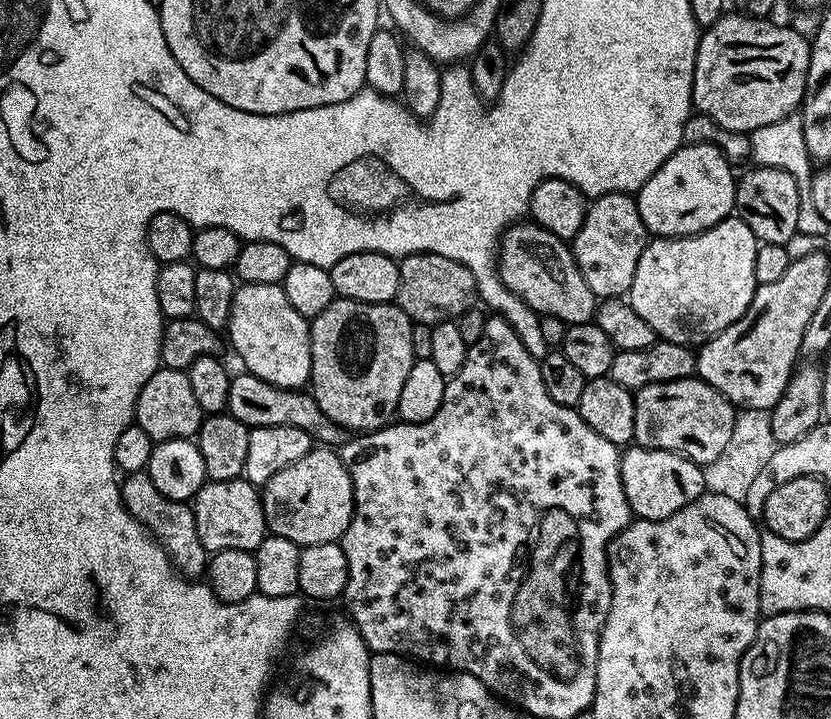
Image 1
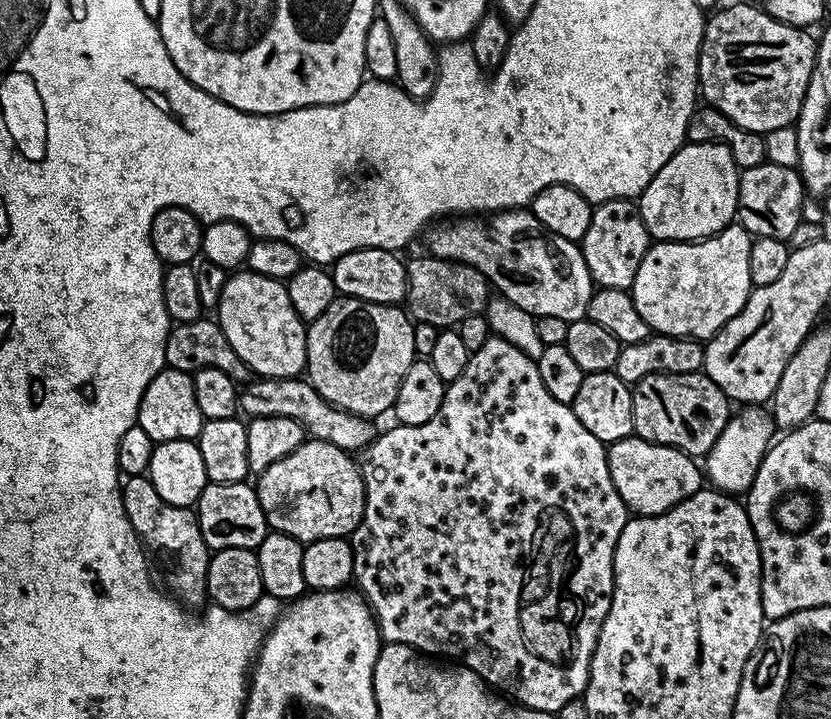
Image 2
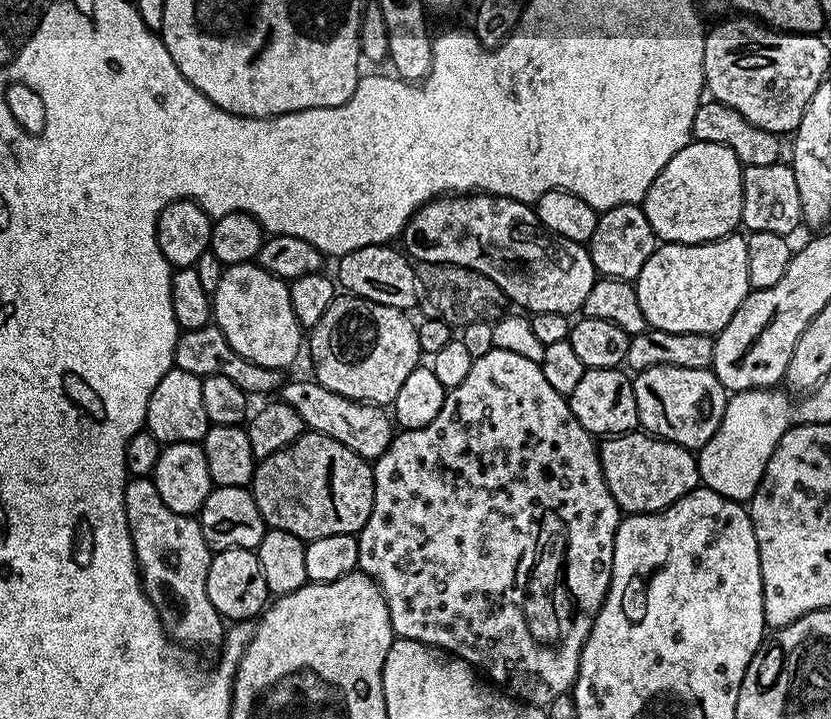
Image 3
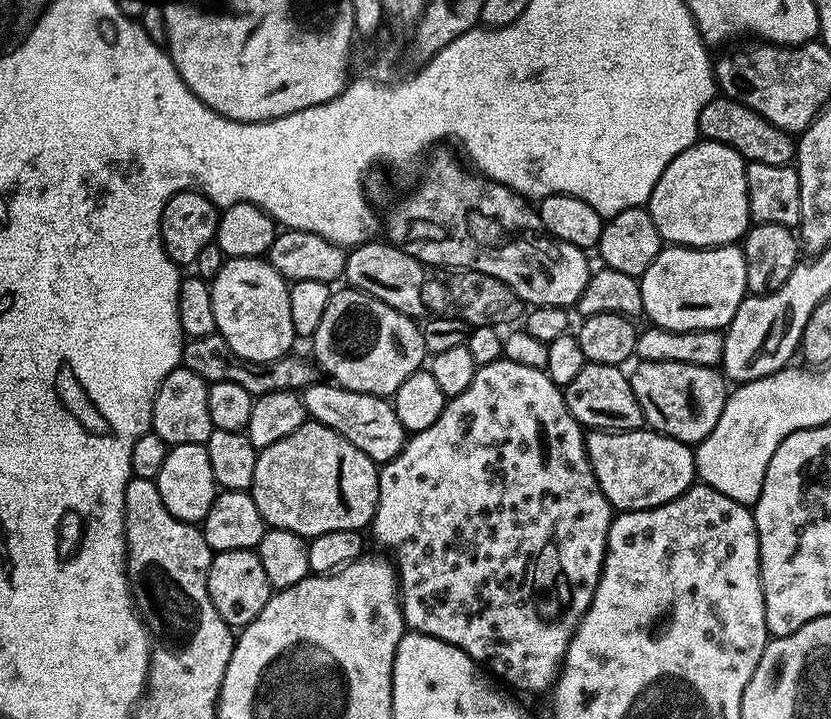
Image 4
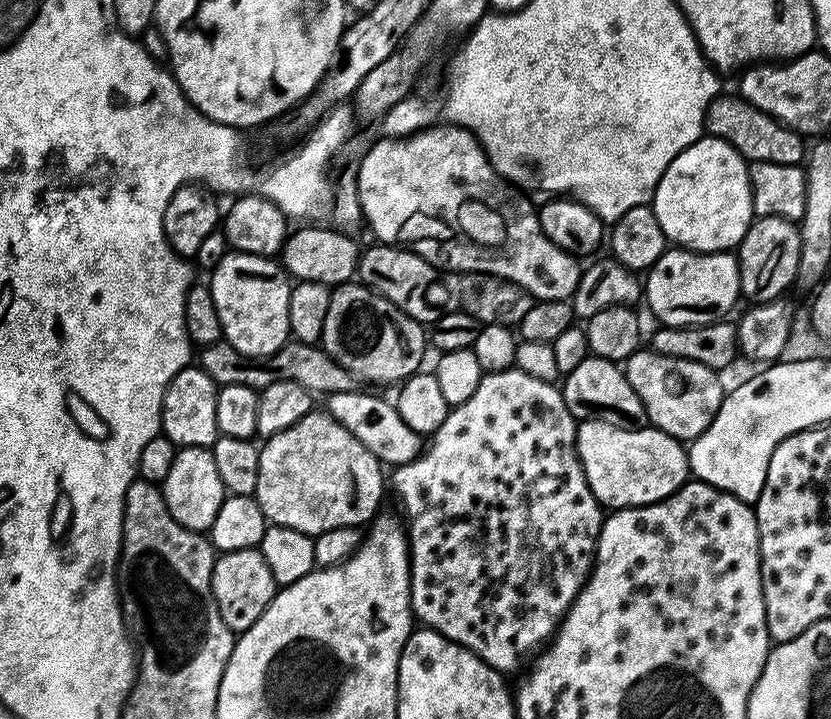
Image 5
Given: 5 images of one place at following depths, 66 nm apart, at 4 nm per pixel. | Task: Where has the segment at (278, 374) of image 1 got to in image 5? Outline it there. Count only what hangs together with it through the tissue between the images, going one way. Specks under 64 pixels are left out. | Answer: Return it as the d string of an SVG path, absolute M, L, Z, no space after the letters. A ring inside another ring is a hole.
M232 250L211 269L210 276L220 331L234 350L244 356L269 356L289 343L292 284L275 259Z

